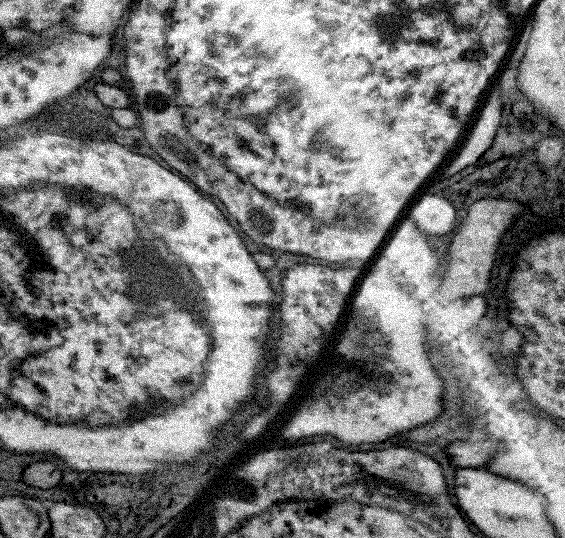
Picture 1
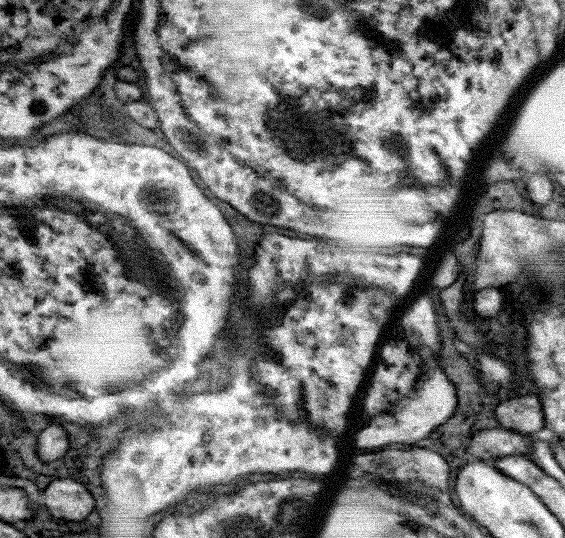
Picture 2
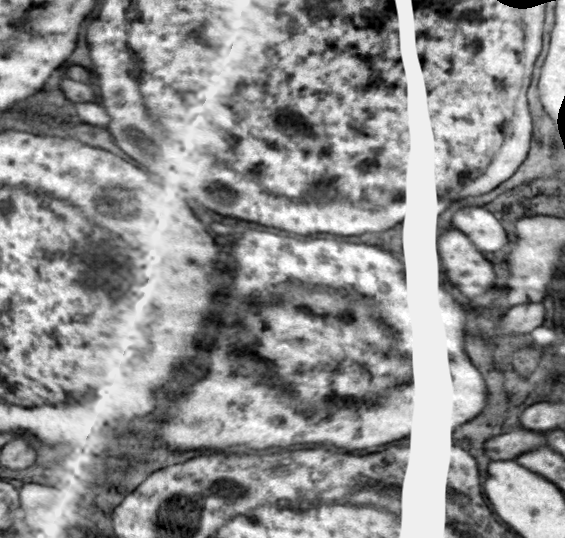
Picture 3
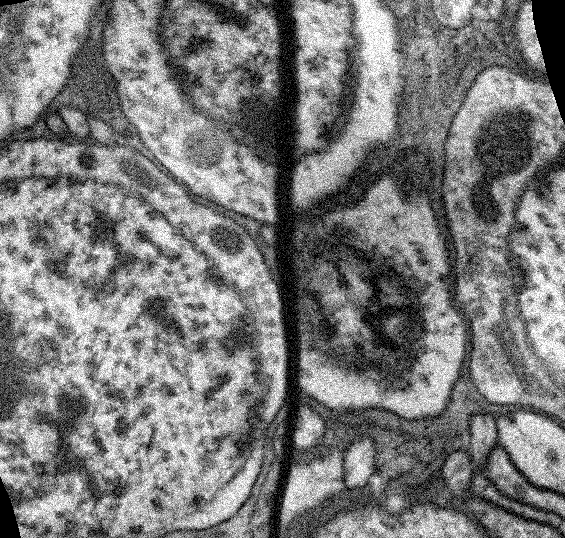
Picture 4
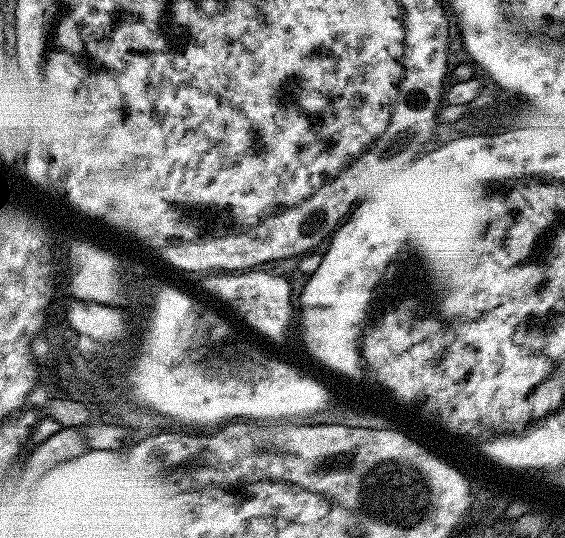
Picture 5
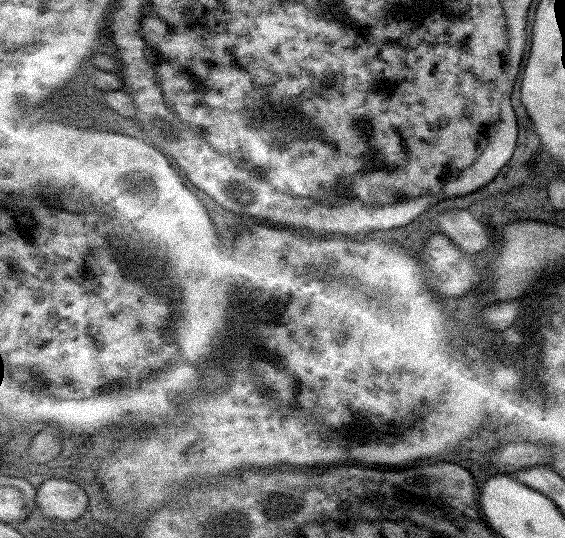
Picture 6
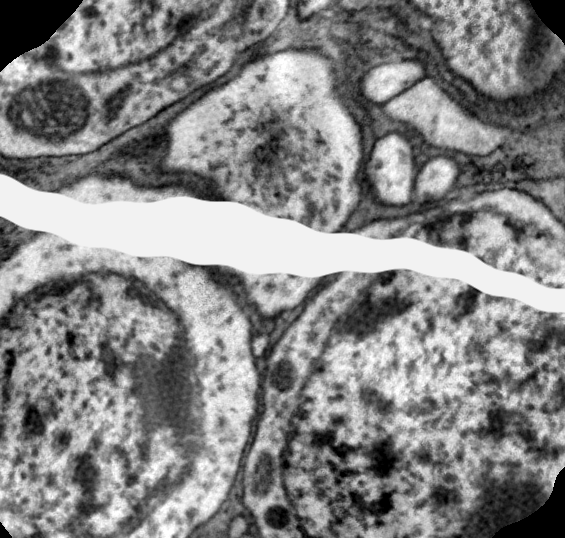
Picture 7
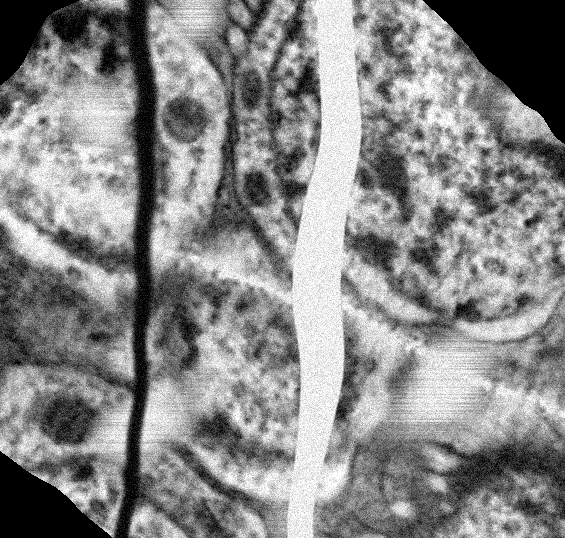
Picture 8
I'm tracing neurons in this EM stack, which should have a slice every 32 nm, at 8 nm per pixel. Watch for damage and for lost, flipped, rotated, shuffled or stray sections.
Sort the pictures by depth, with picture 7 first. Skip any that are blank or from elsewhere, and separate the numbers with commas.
7, 5, 1, 4, 3, 8, 6, 2

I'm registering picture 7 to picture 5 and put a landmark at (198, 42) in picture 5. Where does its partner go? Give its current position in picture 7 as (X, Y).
(484, 434)

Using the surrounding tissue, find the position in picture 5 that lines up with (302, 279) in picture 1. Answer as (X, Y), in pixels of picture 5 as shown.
(270, 284)

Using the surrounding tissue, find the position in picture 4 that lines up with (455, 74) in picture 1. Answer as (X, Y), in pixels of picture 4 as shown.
(133, 465)

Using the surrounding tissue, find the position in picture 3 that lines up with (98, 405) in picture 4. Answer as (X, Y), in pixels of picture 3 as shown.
(378, 45)

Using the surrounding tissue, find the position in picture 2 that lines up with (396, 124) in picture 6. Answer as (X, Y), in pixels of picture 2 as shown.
(433, 143)

